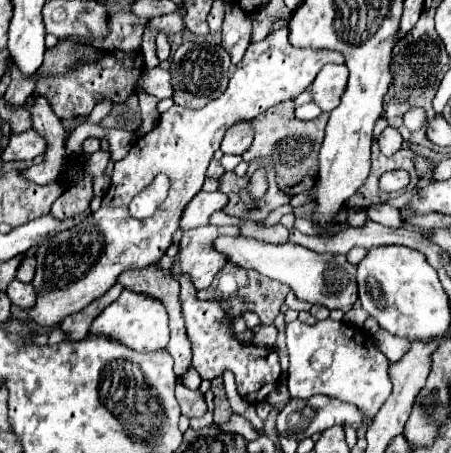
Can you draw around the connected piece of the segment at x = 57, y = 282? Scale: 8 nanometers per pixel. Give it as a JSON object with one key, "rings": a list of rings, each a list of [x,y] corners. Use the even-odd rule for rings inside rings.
{"rings":[[[282,26],[268,38],[248,46],[234,76],[230,78],[226,92],[218,100],[212,100],[200,110],[188,110],[174,104],[170,110],[160,114],[156,128],[140,136],[126,158],[114,164],[114,186],[102,198],[102,206],[78,226],[46,236],[38,244],[38,266],[32,280],[38,300],[30,312],[30,318],[42,326],[60,324],[66,316],[82,310],[86,304],[106,294],[118,280],[120,272],[144,268],[160,260],[166,248],[172,244],[172,236],[178,230],[178,220],[182,218],[186,204],[202,190],[208,164],[226,130],[238,120],[254,120],[270,106],[296,98],[308,90],[318,70],[328,62],[344,64],[344,58],[342,54],[330,50],[292,48],[288,42],[288,28]],[[160,172],[168,174],[170,178],[168,198],[152,218],[132,218],[128,214],[130,200]]]}

